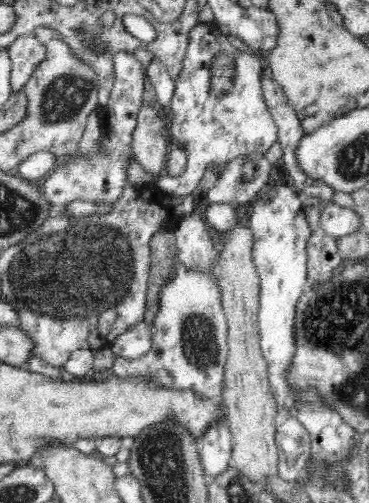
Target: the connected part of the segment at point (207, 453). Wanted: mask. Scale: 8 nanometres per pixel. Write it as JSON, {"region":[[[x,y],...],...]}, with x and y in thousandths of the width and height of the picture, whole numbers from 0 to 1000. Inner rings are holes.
{"region":[[[602,839],[585,851],[569,851],[558,871],[534,881],[534,901],[556,954],[566,960],[591,954],[626,930],[631,875],[623,855]]]}

